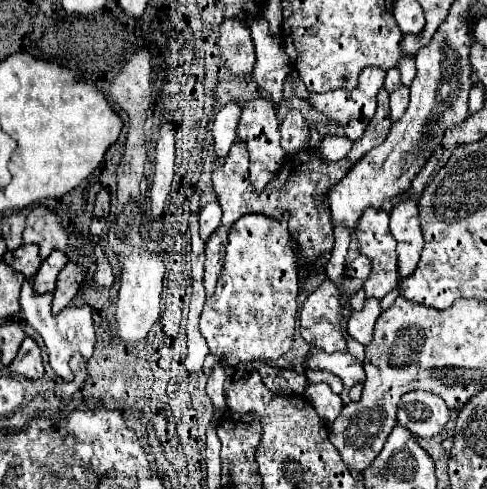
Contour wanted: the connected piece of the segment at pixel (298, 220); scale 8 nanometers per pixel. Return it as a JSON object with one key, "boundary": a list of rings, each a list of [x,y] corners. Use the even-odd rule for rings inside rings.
{"boundary":[[[377,114],[373,116],[373,120],[367,126],[367,134],[357,140],[351,148],[351,152],[347,154],[347,160],[339,160],[339,162],[325,162],[317,150],[307,148],[307,150],[299,150],[299,154],[291,154],[285,158],[283,166],[279,168],[279,174],[267,184],[267,188],[263,192],[255,192],[255,188],[251,186],[249,180],[249,158],[247,158],[247,148],[243,146],[243,142],[235,142],[229,150],[229,156],[225,158],[225,162],[221,166],[217,166],[213,170],[213,190],[217,194],[218,202],[222,208],[223,215],[221,228],[215,230],[215,234],[211,234],[207,246],[205,246],[205,290],[207,296],[213,294],[217,278],[221,274],[223,268],[223,258],[225,258],[225,246],[227,246],[227,230],[230,229],[238,218],[246,214],[264,214],[265,216],[273,216],[273,218],[283,218],[285,212],[289,212],[288,230],[291,237],[299,238],[299,250],[303,250],[303,258],[319,258],[319,254],[323,254],[323,250],[331,252],[333,250],[333,226],[331,226],[331,214],[327,214],[327,210],[323,210],[323,206],[319,206],[319,194],[327,194],[327,190],[331,190],[329,186],[339,182],[339,178],[343,178],[343,174],[347,174],[347,170],[351,166],[355,166],[355,162],[359,162],[361,154],[365,154],[367,150],[379,146],[379,142],[383,142],[383,138],[387,138],[387,130],[391,128],[391,124],[377,124]]]}

